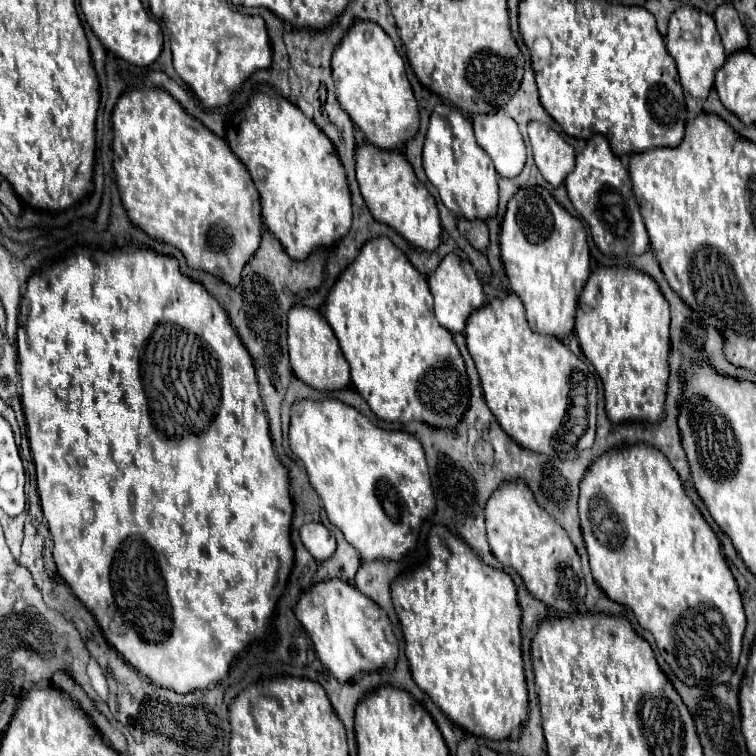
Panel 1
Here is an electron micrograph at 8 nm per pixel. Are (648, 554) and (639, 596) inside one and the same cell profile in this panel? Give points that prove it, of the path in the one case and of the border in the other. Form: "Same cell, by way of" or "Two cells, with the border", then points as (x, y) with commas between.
Same cell, by way of (638, 592)

